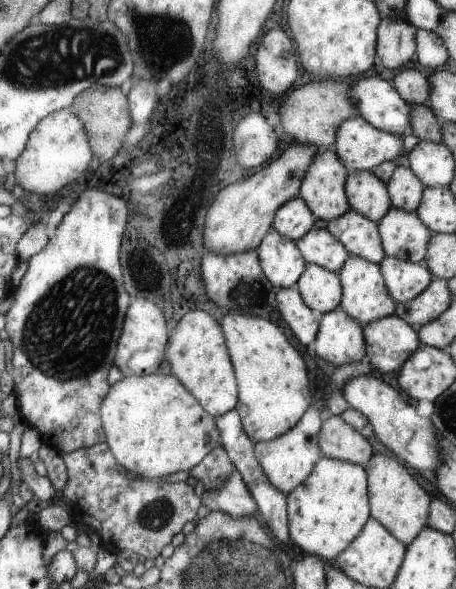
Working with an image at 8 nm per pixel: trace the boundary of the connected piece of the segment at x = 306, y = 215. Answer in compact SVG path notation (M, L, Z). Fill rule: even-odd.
M299 196L279 206L275 213L273 230L285 238L296 241L313 226L314 213Z

